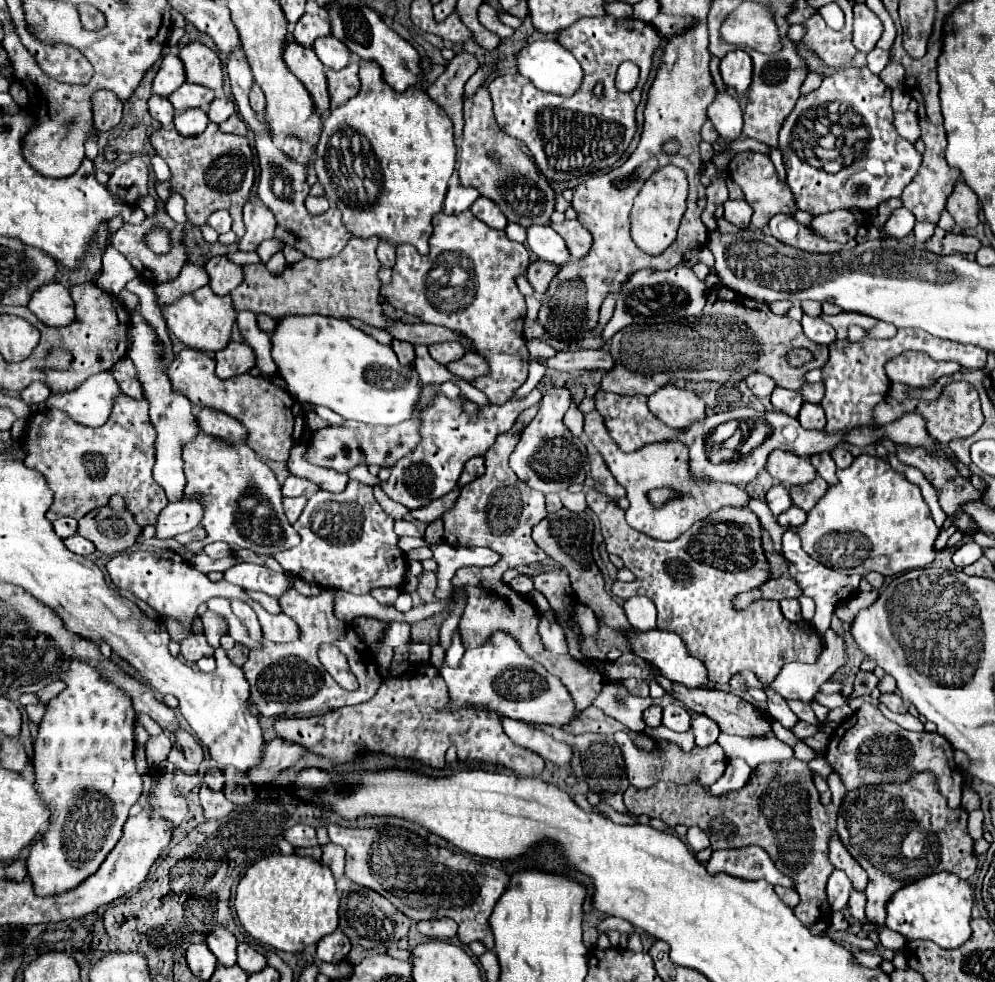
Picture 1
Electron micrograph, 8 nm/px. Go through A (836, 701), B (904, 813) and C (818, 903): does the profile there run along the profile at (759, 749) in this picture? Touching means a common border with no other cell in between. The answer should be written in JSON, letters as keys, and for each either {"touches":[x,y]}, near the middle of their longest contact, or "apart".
{"A":"apart","B":"apart","C":{"touches":[772,761]}}

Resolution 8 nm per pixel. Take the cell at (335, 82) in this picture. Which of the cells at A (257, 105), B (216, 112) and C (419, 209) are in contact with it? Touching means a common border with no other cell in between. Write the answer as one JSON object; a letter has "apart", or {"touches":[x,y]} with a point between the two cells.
{"A":"apart","B":"apart","C":{"touches":[358,87]}}

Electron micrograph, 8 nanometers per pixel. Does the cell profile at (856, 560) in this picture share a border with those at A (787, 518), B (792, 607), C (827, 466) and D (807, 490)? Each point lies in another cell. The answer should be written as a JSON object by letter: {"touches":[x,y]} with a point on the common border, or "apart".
{"A":{"touches":[803,522]},"B":"apart","C":{"touches":[837,479]},"D":{"touches":[819,499]}}

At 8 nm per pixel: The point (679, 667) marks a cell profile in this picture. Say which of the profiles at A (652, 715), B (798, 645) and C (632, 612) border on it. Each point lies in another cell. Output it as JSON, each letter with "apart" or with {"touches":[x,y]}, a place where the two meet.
{"A":"apart","B":{"touches":[689,652]},"C":{"touches":[644,631]}}

